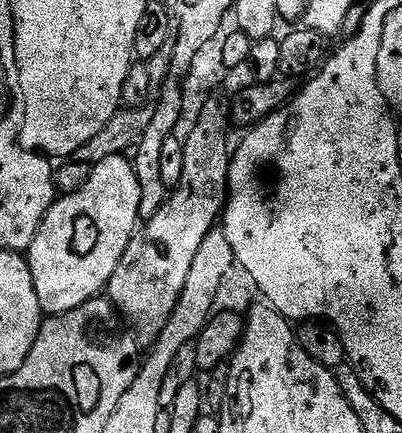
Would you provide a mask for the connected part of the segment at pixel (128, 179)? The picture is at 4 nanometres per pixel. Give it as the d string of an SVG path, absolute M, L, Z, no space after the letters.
M125 154L106 157L93 164L88 181L84 181L80 189L71 195L55 198L28 252L32 285L40 300L43 316L63 315L83 307L87 301L99 298L107 290L112 273L116 273L116 265L120 265L120 257L124 257L124 249L128 249L130 239L139 226L139 209L140 183L136 181L133 162Z

